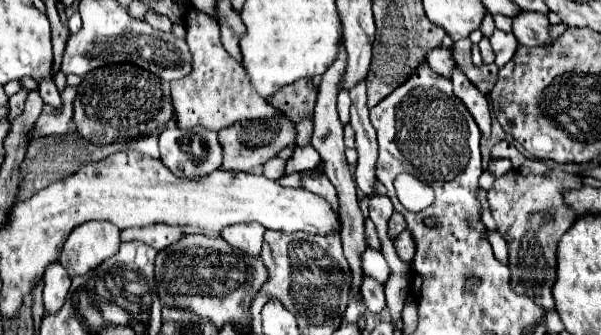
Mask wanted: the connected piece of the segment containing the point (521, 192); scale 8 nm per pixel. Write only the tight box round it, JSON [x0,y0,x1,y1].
[487,167,581,311]

